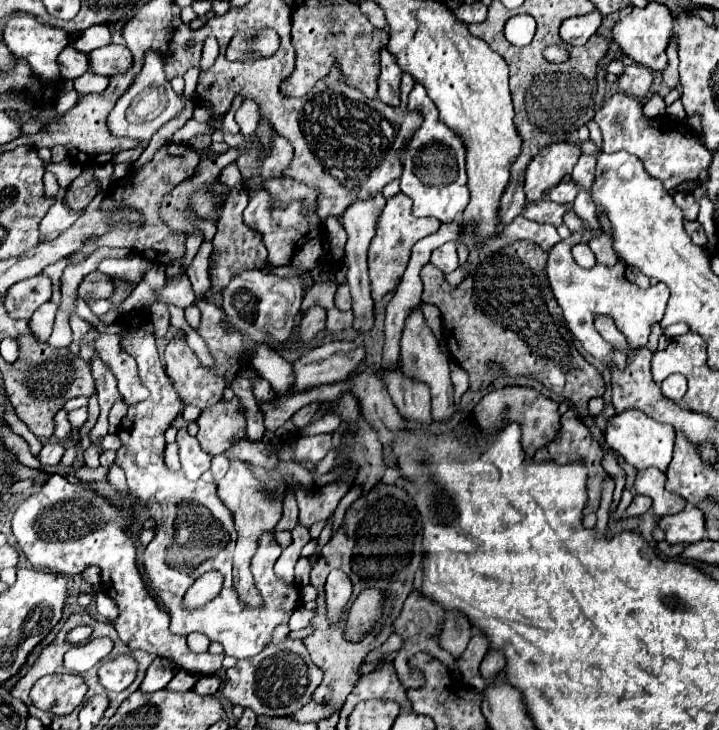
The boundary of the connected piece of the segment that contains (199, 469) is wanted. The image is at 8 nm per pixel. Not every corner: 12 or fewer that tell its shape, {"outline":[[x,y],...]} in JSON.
{"outline":[[185,428],[177,434],[179,458],[187,478],[209,470],[211,456]]}

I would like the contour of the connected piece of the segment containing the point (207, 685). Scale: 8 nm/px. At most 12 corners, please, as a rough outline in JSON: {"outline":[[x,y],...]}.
{"outline":[[201,676],[193,686],[197,694],[215,694],[221,678]]}

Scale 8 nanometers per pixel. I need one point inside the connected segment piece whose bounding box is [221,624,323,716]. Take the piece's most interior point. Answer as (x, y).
(281, 678)

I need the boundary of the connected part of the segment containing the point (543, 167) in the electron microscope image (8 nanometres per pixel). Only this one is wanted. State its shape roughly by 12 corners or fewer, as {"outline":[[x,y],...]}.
{"outline":[[547,144],[525,170],[527,200],[571,174],[581,150]]}

